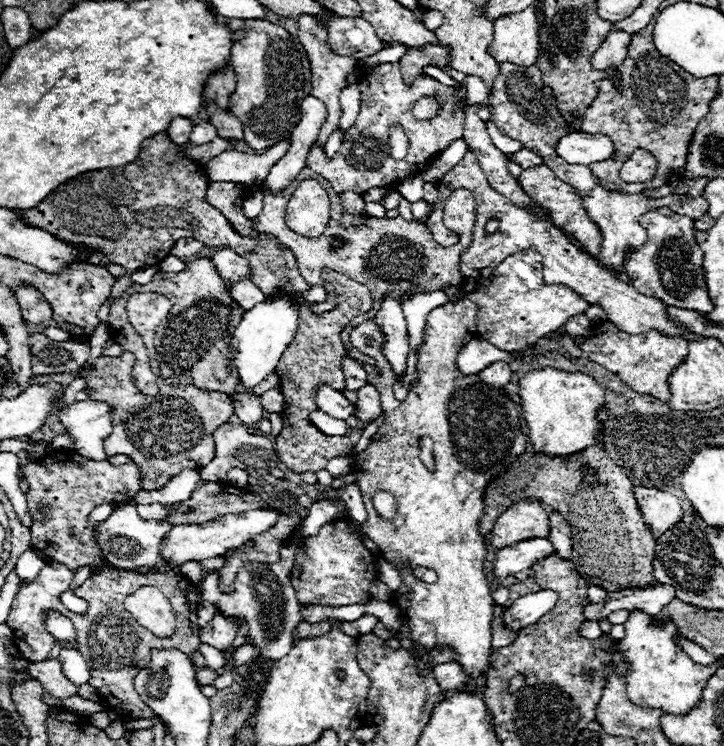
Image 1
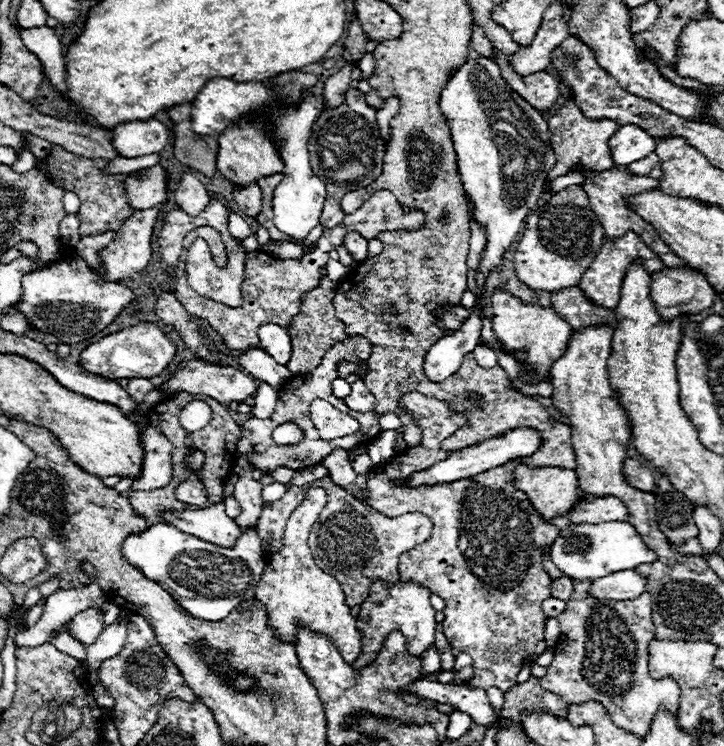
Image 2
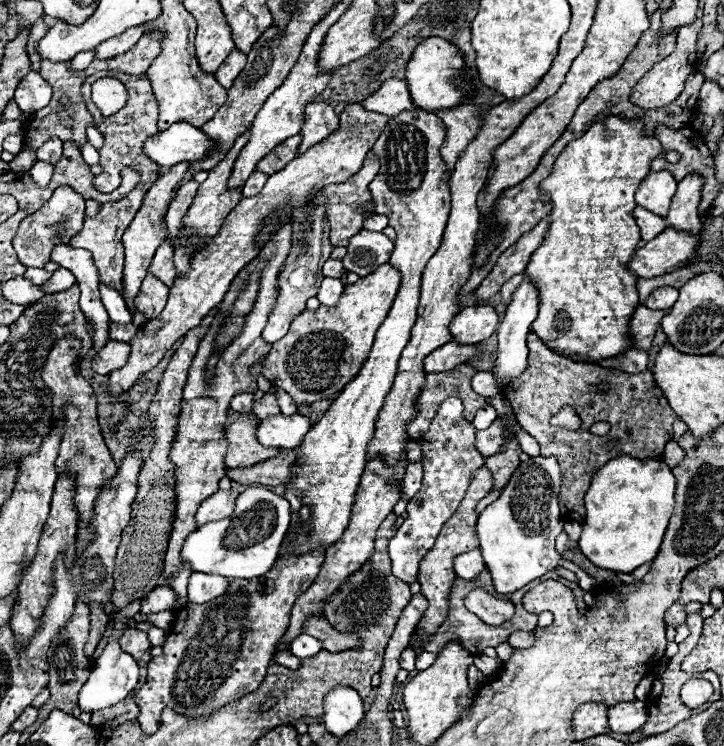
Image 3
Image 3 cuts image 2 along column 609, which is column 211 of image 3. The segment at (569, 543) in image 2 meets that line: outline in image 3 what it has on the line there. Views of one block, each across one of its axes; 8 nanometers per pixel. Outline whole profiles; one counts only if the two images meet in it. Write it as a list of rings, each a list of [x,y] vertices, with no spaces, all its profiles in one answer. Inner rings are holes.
[[[252,486],[238,494],[232,516],[208,522],[186,538],[182,546],[182,560],[190,564],[192,572],[218,574],[224,578],[258,578],[270,572],[278,560],[278,550],[288,526],[288,500],[274,494],[272,490],[266,490],[264,486]]]

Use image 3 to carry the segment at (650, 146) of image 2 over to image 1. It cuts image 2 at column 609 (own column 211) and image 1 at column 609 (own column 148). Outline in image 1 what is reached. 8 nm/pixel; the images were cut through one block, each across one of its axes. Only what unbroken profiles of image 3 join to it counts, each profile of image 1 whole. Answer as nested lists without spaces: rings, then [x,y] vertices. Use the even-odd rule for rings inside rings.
[[[570,132],[556,146],[556,154],[568,164],[594,164],[608,160],[614,154],[614,144],[604,134],[586,134],[586,132]]]

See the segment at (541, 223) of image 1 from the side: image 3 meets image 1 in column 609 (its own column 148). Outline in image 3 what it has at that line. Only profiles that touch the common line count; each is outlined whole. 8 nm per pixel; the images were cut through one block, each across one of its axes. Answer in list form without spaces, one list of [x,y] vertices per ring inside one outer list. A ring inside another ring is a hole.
[[[146,274],[142,286],[140,286],[140,292],[134,300],[134,308],[144,312],[148,320],[160,316],[160,312],[164,310],[164,304],[168,300],[168,286],[164,282],[160,282],[156,276],[150,276]]]

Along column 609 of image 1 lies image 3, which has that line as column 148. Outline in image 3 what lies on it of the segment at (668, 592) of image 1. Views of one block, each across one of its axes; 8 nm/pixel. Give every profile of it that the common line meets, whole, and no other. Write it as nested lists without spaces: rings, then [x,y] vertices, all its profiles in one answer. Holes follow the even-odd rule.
[[[156,588],[148,594],[146,600],[142,600],[140,613],[142,614],[156,614],[156,612],[164,612],[164,610],[174,610],[176,604],[176,596],[172,588]]]

